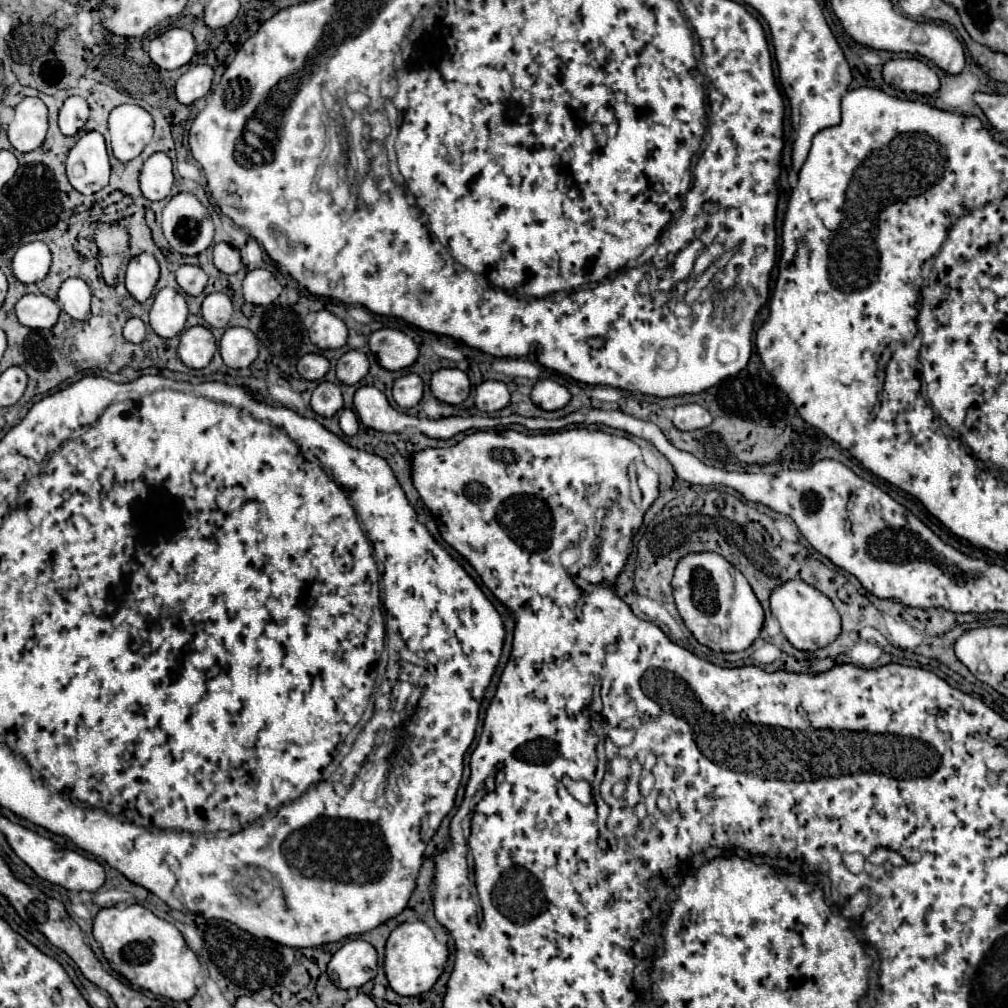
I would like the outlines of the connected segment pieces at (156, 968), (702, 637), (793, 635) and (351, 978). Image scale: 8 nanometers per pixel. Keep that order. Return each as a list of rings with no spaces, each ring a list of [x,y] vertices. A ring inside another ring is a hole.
[[[141,904],[101,908],[93,920],[93,936],[101,944],[109,966],[131,984],[171,1000],[189,1000],[197,992],[195,976],[201,964],[195,952],[171,922],[161,920],[149,908]]]
[[[693,552],[677,562],[673,574],[677,612],[697,642],[717,652],[739,652],[751,646],[763,626],[763,606],[757,602],[747,578],[715,552]]]
[[[793,578],[793,580],[787,580],[781,586],[777,586],[771,592],[769,604],[771,604],[773,616],[777,618],[777,622],[781,626],[781,632],[799,650],[809,650],[811,652],[811,650],[823,648],[829,642],[833,642],[841,632],[839,612],[835,610],[833,602],[823,592],[819,592],[811,584],[803,582],[801,578]]]
[[[349,940],[329,960],[327,974],[341,988],[359,988],[377,974],[377,952],[369,942]]]

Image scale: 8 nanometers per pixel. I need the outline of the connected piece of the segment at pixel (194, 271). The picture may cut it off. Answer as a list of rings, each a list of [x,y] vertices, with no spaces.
[[[185,264],[185,266],[181,266],[177,270],[177,284],[189,296],[197,296],[207,286],[207,274],[199,266],[195,266],[195,264]]]

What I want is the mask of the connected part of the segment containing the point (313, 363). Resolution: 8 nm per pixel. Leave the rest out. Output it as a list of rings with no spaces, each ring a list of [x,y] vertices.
[[[305,354],[297,362],[297,372],[305,380],[321,380],[329,370],[329,360],[321,354]]]

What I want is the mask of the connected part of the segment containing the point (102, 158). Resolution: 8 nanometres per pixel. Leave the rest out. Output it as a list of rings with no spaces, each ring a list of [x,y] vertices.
[[[87,132],[77,140],[67,158],[67,178],[81,194],[95,194],[109,182],[109,156],[99,132]]]

